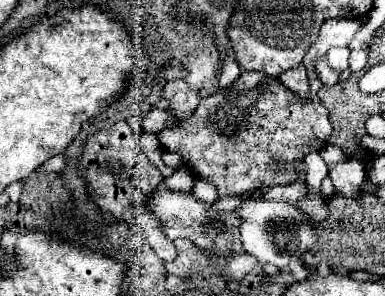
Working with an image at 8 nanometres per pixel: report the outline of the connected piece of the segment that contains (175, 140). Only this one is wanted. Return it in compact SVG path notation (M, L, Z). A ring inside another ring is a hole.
M328 19L322 23L318 39L310 45L303 59L310 83L310 97L306 101L278 79L244 71L236 83L202 99L192 117L182 119L172 129L162 129L158 133L160 143L166 151L180 153L184 167L190 169L196 179L214 183L218 199L246 195L258 187L292 185L300 175L296 163L312 151L322 151L332 133L328 111L318 97L322 81L314 69L314 59L340 43L341 47L349 46L360 27L360 19ZM280 165L284 165L284 169L280 169Z

